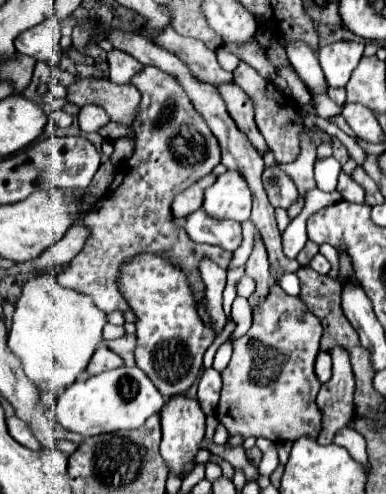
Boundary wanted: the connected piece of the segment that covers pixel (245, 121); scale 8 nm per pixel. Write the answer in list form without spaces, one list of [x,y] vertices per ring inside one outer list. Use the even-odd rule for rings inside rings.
[[[234,80],[226,82],[226,84],[220,84],[218,86],[218,92],[220,96],[224,98],[226,102],[226,108],[228,108],[228,114],[232,116],[232,120],[238,124],[238,128],[250,138],[250,142],[256,146],[256,150],[260,154],[266,152],[266,142],[264,138],[260,136],[258,128],[256,128],[256,122],[254,122],[254,108],[252,108],[252,100],[246,96],[246,92],[242,92],[242,88],[238,88],[234,84]]]

